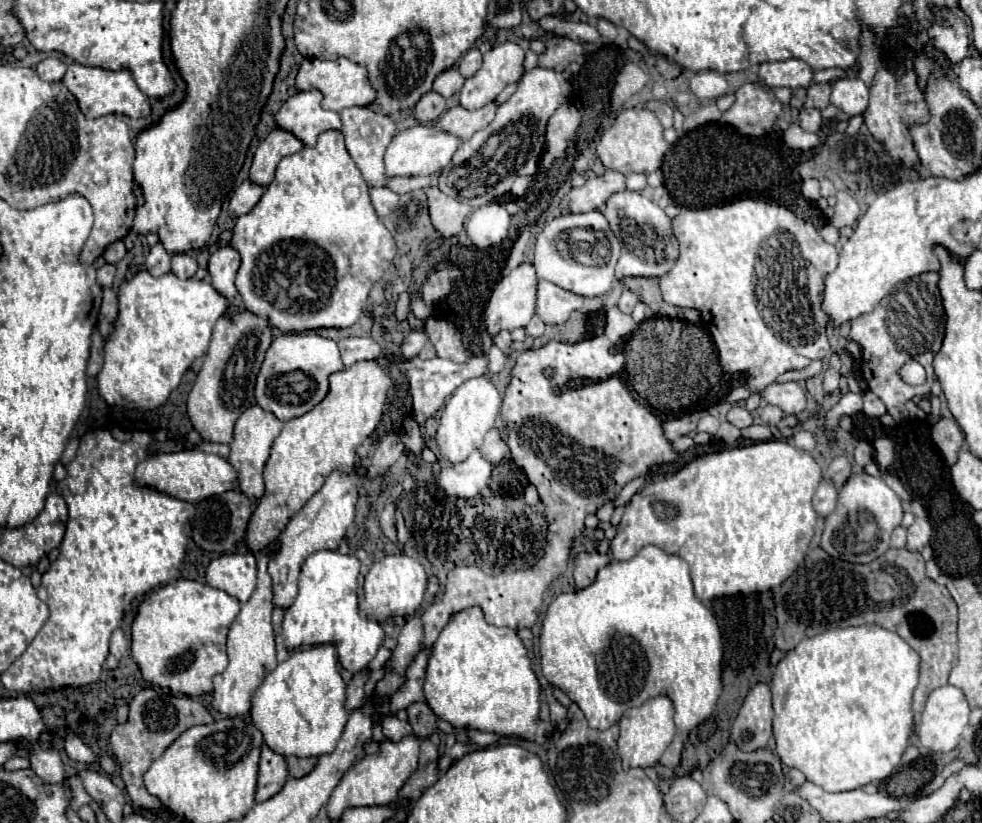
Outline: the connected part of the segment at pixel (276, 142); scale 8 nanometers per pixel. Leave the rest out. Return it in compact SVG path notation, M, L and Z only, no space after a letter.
M283 128L271 130L267 134L267 138L259 144L259 148L253 156L249 178L261 186L271 184L271 180L275 178L275 168L277 168L279 160L289 154L299 152L303 146L305 144L297 136L293 136L291 132L287 132Z

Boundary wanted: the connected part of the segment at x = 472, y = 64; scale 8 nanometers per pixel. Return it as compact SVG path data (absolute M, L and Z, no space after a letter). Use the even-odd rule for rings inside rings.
M471 48L471 50L459 60L459 66L457 66L457 70L461 72L463 78L475 76L479 68L481 68L481 52L479 52L477 48Z

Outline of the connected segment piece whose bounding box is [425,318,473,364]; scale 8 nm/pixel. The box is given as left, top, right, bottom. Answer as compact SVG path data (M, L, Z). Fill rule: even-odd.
M429 318L429 320L425 320L425 326L429 332L429 340L433 342L439 358L447 358L457 364L469 362L469 358L473 354L469 348L465 348L465 344L461 342L459 330L451 322L445 322L439 318Z

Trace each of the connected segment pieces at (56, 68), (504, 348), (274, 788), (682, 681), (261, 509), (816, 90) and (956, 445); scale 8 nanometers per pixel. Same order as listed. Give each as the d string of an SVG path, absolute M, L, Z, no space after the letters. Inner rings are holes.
M49 56L49 58L41 60L41 62L35 66L35 70L37 70L37 74L39 74L43 80L55 82L55 80L61 80L61 78L63 78L63 74L65 74L65 70L67 70L67 64L61 62L61 60L55 58L55 56Z
M501 332L501 336L495 336L495 346L501 348L501 352L505 356L511 356L513 354L513 340L511 340L511 334L509 332Z
M263 746L261 760L259 760L255 802L265 802L265 800L273 798L283 788L285 782L287 782L285 758L275 754L275 752L271 752L267 746Z
M645 546L639 550L639 554L627 562L617 562L617 560L611 560L607 566L603 566L599 572L597 572L597 578L593 584L589 584L587 588L583 590L575 590L575 592L563 592L559 594L549 606L547 606L547 612L545 612L545 618L543 618L543 624L541 624L541 634L539 634L539 652L541 652L541 672L545 676L545 680L555 686L555 688L561 688L569 698L571 702L575 702L585 718L589 720L589 728L593 730L607 730L611 724L617 724L623 716L625 710L629 708L635 708L635 706L641 706L643 702L647 702L649 698L653 696L669 696L671 702L675 704L675 724L679 730L693 730L695 726L699 726L703 720L707 720L713 710L715 710L715 702L721 694L721 658L723 658L723 646L721 646L721 632L719 632L719 626L717 626L717 620L715 616L711 614L709 608L705 608L693 594L693 584L691 584L691 578L689 578L689 566L683 558L675 556L675 554L669 554L657 546Z
M377 360L357 362L329 376L329 394L321 404L285 422L265 464L265 496L259 500L247 528L247 546L253 552L267 548L285 530L287 522L323 486L329 472L349 472L355 466L355 448L381 422L391 384L391 368L387 364Z
M829 82L811 84L811 86L807 88L805 106L807 106L807 108L819 108L819 110L823 110L825 106L829 106L829 96L831 96L831 84L829 84Z
M939 418L939 422L935 422L931 426L931 440L941 450L943 458L949 466L953 466L957 462L959 450L965 444L965 436L953 418Z

